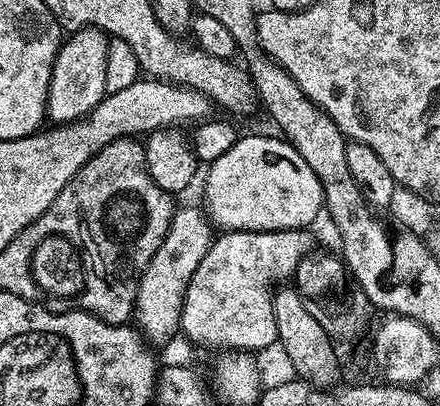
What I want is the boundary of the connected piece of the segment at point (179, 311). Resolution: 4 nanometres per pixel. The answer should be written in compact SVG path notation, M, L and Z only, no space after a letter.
M195 209L176 210L169 231L160 247L146 265L138 283L132 320L138 332L149 337L150 344L165 345L180 334L182 328L185 291L197 266L208 253L213 240L213 229L204 214Z

